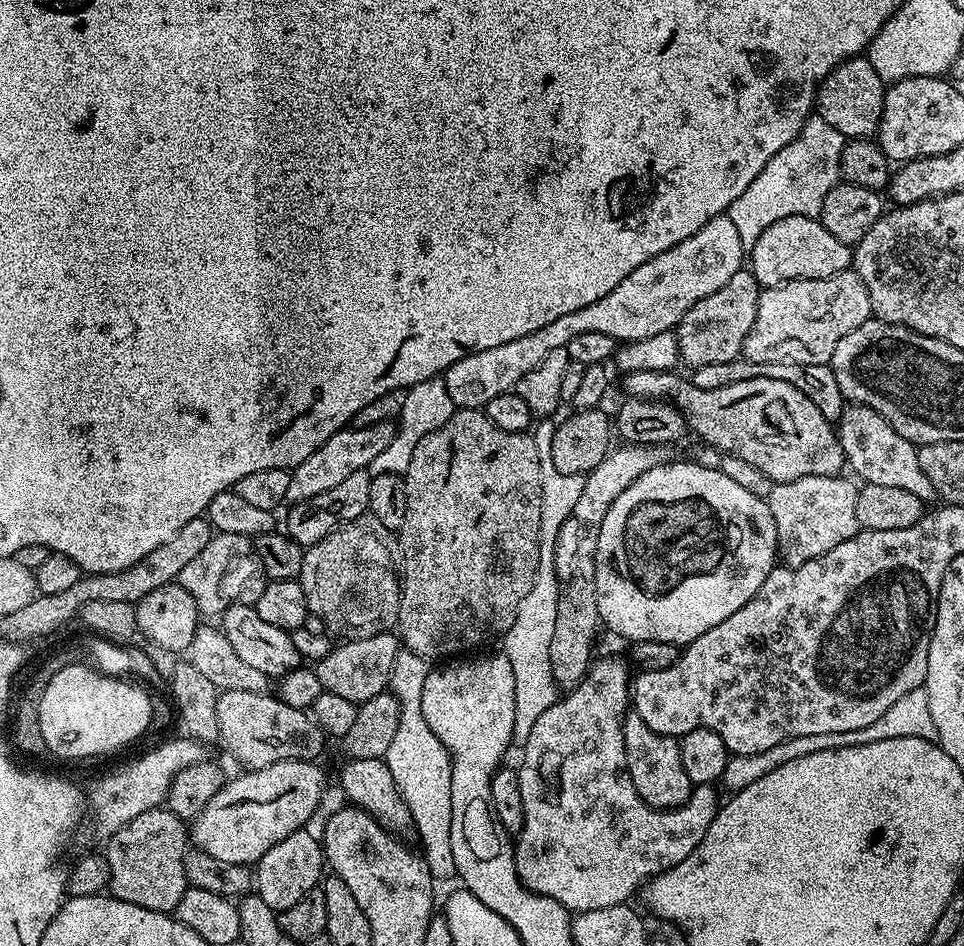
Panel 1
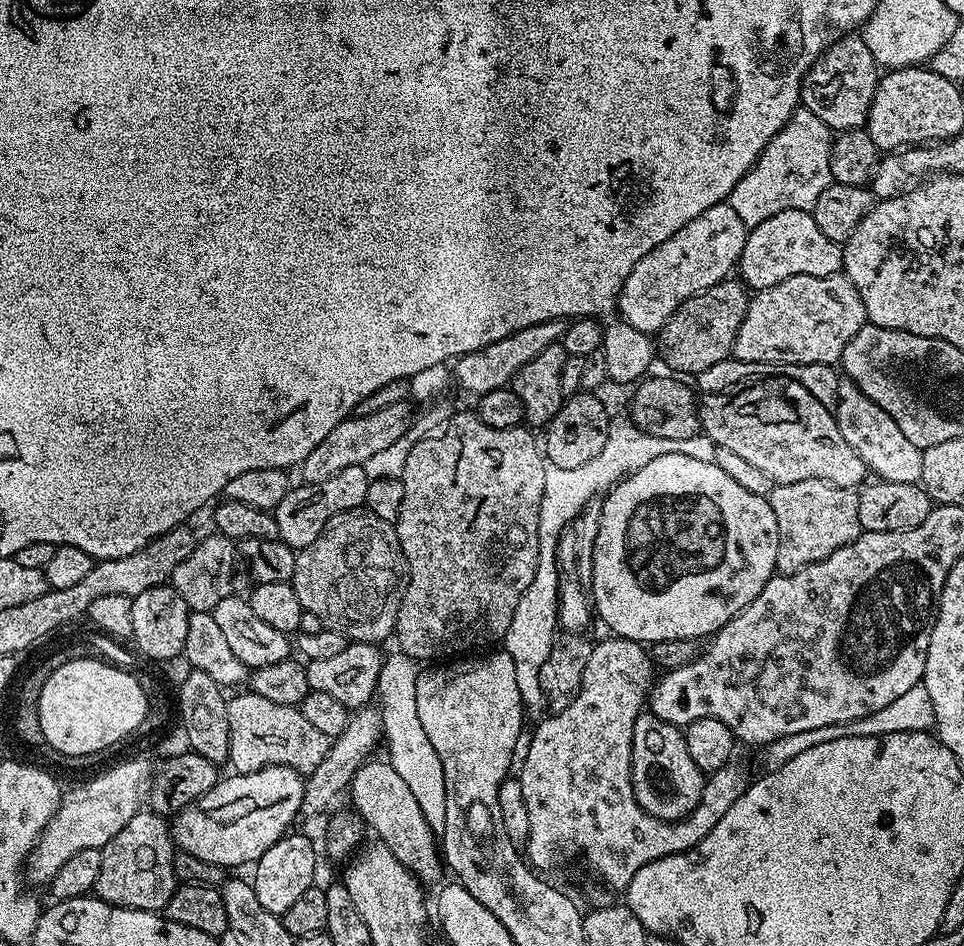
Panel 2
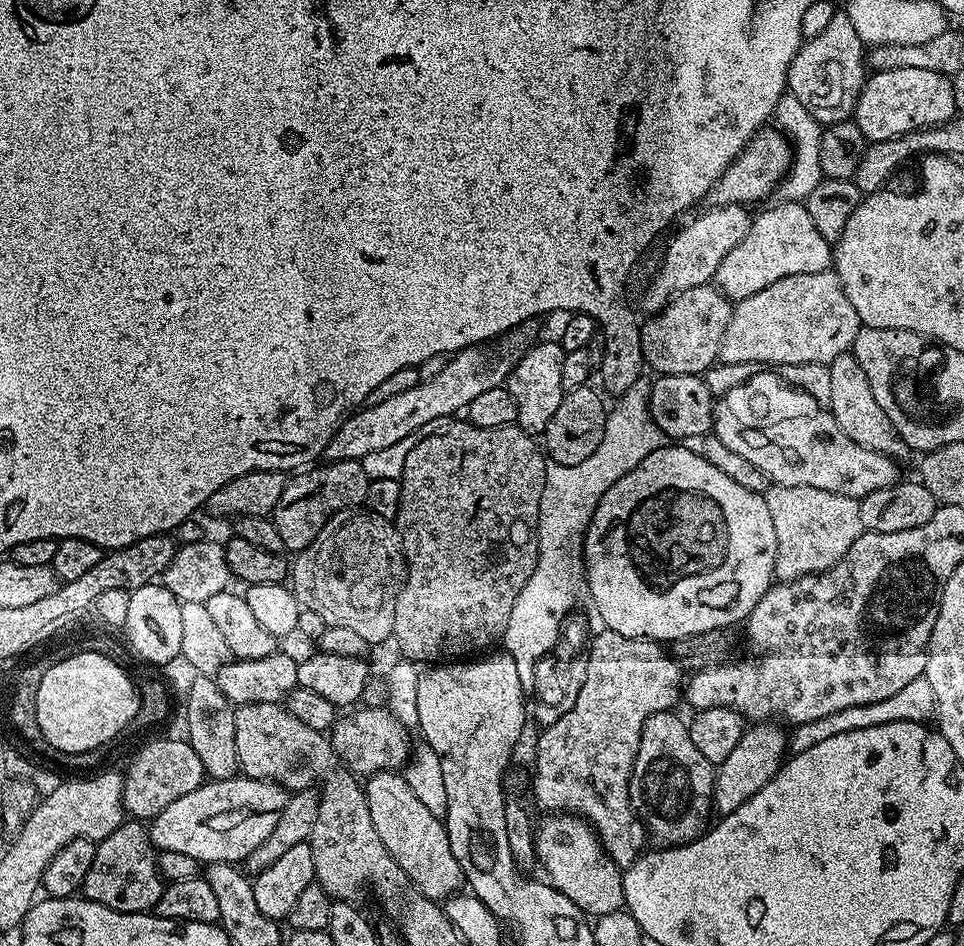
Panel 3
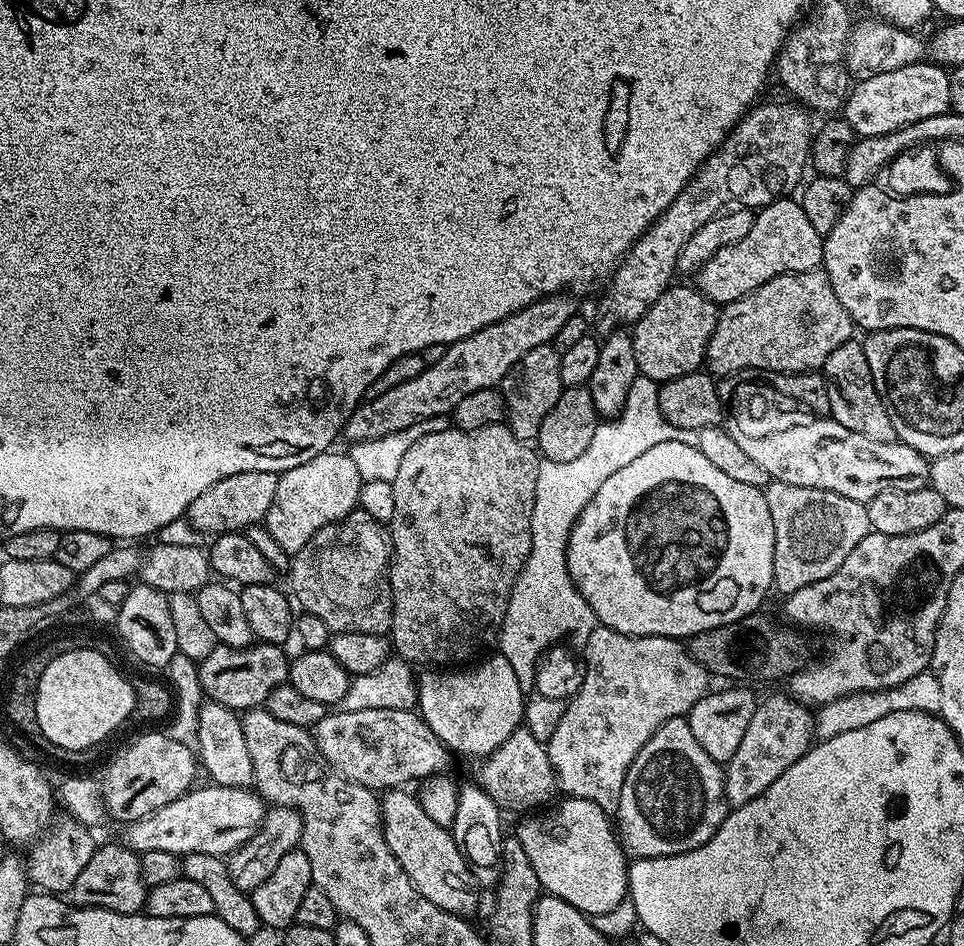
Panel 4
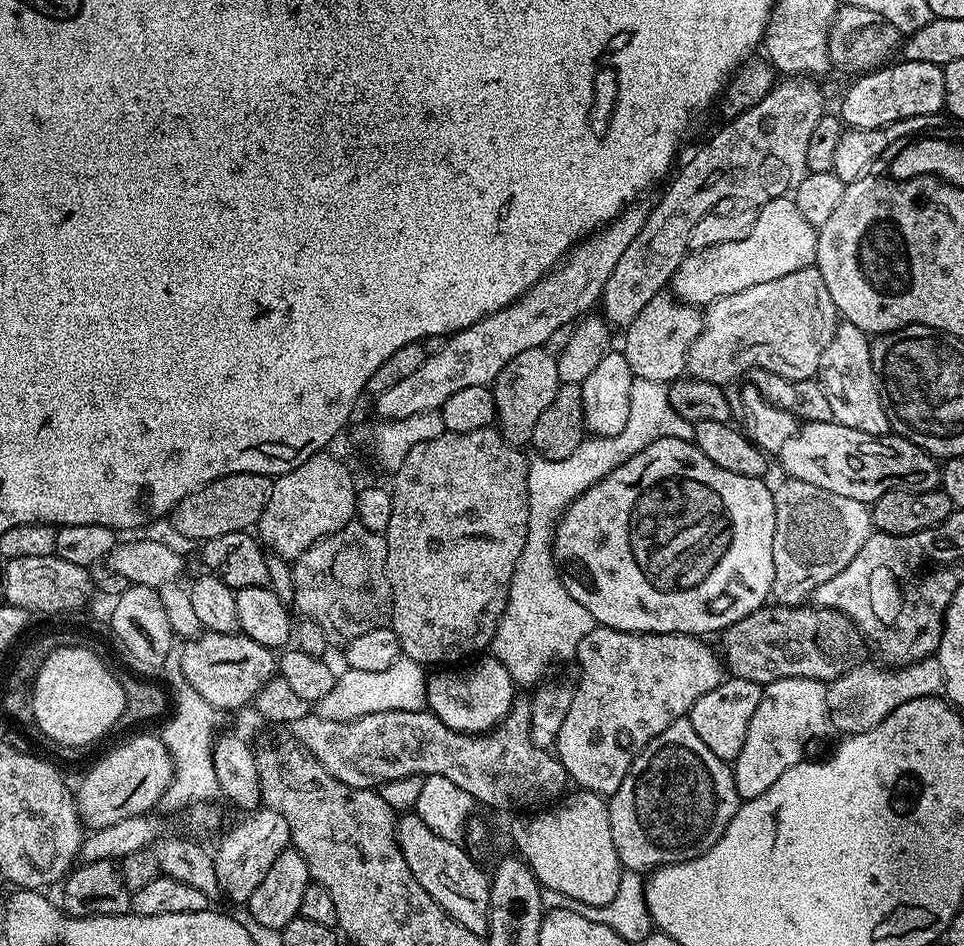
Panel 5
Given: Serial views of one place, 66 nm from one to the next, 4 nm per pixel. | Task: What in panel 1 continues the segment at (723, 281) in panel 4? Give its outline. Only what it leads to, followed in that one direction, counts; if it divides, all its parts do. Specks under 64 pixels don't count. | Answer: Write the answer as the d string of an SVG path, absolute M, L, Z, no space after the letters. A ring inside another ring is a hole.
M815 216L782 218L774 222L774 226L766 226L750 250L750 270L761 289L773 288L791 280L830 278L839 272L849 271L853 264L853 249L838 242L838 238L834 238L834 234L830 234L830 230L826 230Z

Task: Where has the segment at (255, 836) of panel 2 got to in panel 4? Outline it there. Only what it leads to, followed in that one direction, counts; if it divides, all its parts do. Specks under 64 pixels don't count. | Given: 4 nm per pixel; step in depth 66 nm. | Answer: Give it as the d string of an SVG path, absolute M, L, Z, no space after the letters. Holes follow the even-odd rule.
M209 783L208 788L193 787L166 806L142 818L125 823L122 843L131 852L166 850L181 858L190 854L214 854L227 858L259 832L266 815L266 804L255 791Z

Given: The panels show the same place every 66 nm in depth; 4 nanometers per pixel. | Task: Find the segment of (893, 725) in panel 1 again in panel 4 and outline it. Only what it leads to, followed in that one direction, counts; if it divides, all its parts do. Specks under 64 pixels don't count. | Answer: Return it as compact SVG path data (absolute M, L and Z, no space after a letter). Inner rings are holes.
M925 670L898 686L887 688L885 692L873 692L871 695L852 692L829 704L819 705L814 716L814 732L820 740L829 740L838 734L846 734L850 730L862 730L862 726L870 726L870 722L878 722L878 718L886 718L886 714L894 714L898 710L936 714L939 713L941 706L942 686L938 686L935 671Z

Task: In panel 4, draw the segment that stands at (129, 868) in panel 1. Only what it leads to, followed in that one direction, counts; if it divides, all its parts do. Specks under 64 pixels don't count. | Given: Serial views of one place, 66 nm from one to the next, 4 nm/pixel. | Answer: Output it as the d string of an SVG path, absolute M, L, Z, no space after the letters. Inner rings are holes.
M122 842L101 843L74 881L74 886L70 889L70 900L77 908L101 908L134 916L144 912L148 890L149 887L142 878L142 866L137 853L131 852Z

